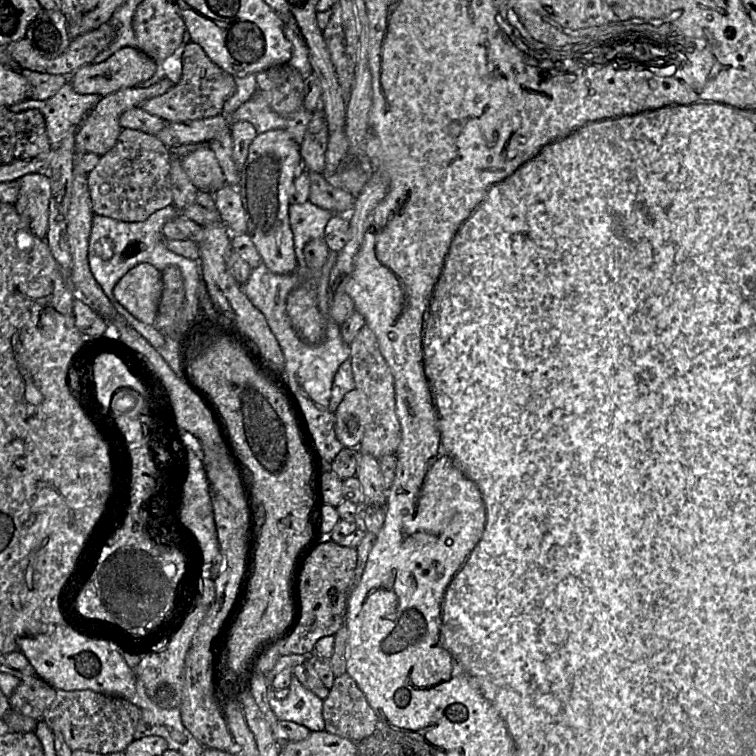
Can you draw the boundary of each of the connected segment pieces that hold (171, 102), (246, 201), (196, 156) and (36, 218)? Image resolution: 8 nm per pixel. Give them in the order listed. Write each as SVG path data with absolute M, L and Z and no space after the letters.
M189 42L182 55L180 81L163 95L145 101L141 107L166 122L199 120L222 114L224 103L235 90L234 76L215 64L198 44Z
M271 130L264 132L262 134L258 134L255 139L252 141L251 145L249 146L249 152L247 160L244 164L244 166L241 169L240 172L240 180L239 185L235 188L242 201L242 205L245 211L246 216L246 226L247 226L247 234L250 237L251 241L253 242L256 250L258 251L262 263L274 274L291 274L295 271L297 268L297 259L295 255L295 249L294 249L294 240L293 240L293 232L291 230L290 222L289 222L289 190L294 183L294 180L298 173L300 172L302 168L302 158L300 154L300 145L298 145L290 136L290 134L284 130Z
M202 146L181 160L182 168L198 190L212 195L226 185L225 176L209 146Z
M37 172L22 176L18 198L13 204L32 232L45 239L48 229L51 184L47 173Z

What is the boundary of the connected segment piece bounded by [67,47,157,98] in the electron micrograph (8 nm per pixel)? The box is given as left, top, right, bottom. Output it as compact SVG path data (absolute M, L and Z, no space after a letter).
M122 47L99 64L86 64L68 76L68 82L78 94L94 94L101 98L117 91L134 88L150 79L156 72L157 64L145 53L134 47Z

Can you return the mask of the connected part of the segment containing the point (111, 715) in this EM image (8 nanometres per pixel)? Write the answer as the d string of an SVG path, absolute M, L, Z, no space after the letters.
M56 690L54 701L42 719L52 732L60 732L71 751L109 754L124 751L134 740L140 709L129 699L92 690Z

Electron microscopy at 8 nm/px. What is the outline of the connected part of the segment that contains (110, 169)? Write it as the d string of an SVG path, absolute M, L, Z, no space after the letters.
M122 129L116 144L87 176L93 214L124 222L142 222L156 211L173 204L170 187L169 148L156 136Z

